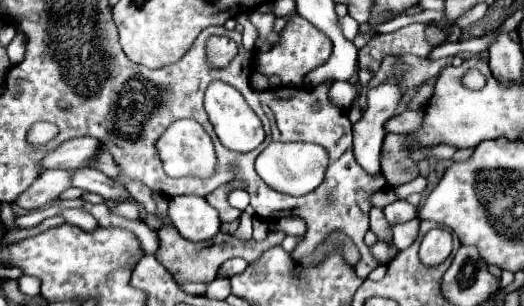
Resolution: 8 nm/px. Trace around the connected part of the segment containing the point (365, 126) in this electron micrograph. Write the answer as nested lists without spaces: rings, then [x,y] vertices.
[[[398,64],[396,74],[384,84],[368,92],[368,108],[364,116],[354,124],[354,158],[368,174],[380,174],[380,146],[384,140],[384,122],[394,116],[394,110],[402,98],[398,78],[406,70]]]

